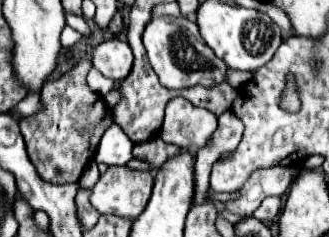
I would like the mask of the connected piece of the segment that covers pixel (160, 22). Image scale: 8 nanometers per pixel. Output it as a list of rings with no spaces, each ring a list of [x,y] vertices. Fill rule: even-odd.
[[[151,17],[143,33],[143,45],[149,55],[149,63],[159,77],[159,83],[167,89],[185,89],[185,87],[213,87],[227,79],[229,67],[221,61],[209,47],[203,43],[197,23],[175,19],[175,17]]]

